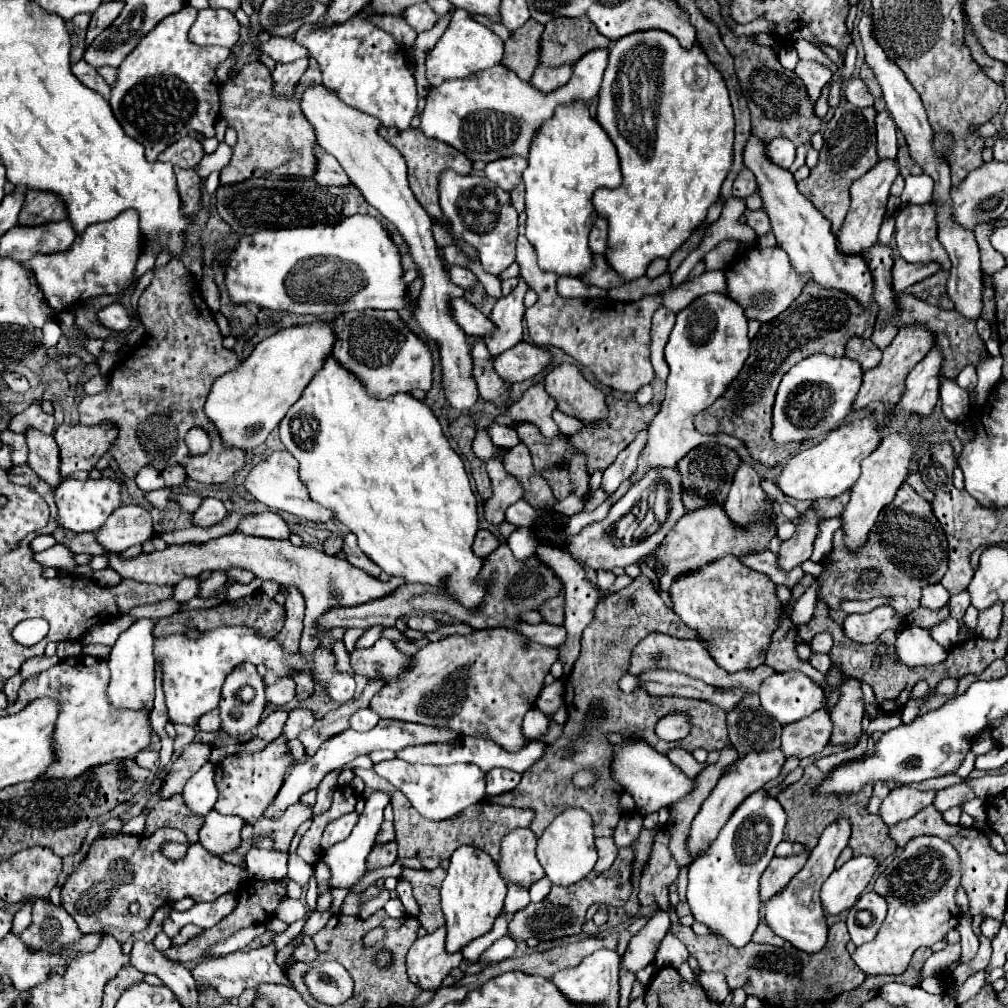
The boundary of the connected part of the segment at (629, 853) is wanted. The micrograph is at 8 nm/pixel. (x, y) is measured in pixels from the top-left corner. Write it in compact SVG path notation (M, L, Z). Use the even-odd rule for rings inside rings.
M621 848L617 860L613 866L597 876L593 882L581 880L571 886L553 886L551 894L537 904L529 904L527 908L519 910L513 920L509 922L509 934L517 940L549 940L549 938L565 938L581 932L581 926L585 922L585 912L591 904L609 904L609 906L623 906L631 894L631 864L633 864L633 850Z

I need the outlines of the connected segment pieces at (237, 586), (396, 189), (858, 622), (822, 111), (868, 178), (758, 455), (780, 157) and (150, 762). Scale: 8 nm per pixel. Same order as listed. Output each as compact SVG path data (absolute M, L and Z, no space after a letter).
M257 577L249 584L235 583L227 589L226 600L237 600L251 595L254 591L260 590L261 585L262 580Z
M311 84L303 96L301 96L301 112L309 120L309 124L315 130L317 144L337 158L349 180L361 190L365 200L377 208L391 224L397 226L405 242L409 244L411 256L415 264L419 266L419 276L423 278L423 290L421 300L415 310L415 318L421 324L421 328L439 342L439 354L441 354L441 366L443 366L443 384L445 394L455 410L469 410L477 398L477 384L473 380L473 362L471 362L471 348L467 344L467 336L461 334L459 326L451 318L451 310L447 306L447 298L463 296L465 292L451 284L449 274L443 270L443 262L439 258L437 244L431 234L431 216L417 204L417 198L413 196L409 182L407 182L407 166L397 148L393 148L389 142L385 142L379 136L381 122L369 114L363 114L351 106L347 106L335 90L325 88L323 84Z
M879 606L869 614L849 614L845 618L843 630L853 642L873 644L885 630L903 630L907 626L907 616L895 612L889 606Z
M825 86L825 88L823 88L823 92L821 92L821 96L819 96L819 100L815 102L815 116L817 116L817 118L823 118L823 116L827 114L827 110L829 110L827 96L829 96L829 88Z
M881 160L865 176L861 176L859 180L855 180L851 184L851 206L849 206L847 218L843 222L843 228L835 234L837 248L843 254L861 256L867 248L871 248L877 242L877 232L883 222L883 214L885 214L885 206L887 206L887 198L889 198L889 188L891 188L897 174L899 174L899 168L897 168L895 160Z
M809 282L803 294L781 316L777 316L777 320L761 326L755 340L751 340L751 354L743 370L713 406L695 416L695 430L699 430L701 434L725 432L729 436L735 436L747 446L755 462L777 466L799 448L799 444L775 444L771 438L771 410L781 376L811 354L845 356L845 344L851 336L871 336L877 310L877 302L867 304L865 308L845 292L821 288L817 282Z
M785 138L771 140L767 144L767 152L769 152L771 160L775 164L779 164L781 168L789 168L795 160L795 144L791 140L785 140Z
M144 750L139 752L134 760L139 766L151 770L159 760L159 752Z

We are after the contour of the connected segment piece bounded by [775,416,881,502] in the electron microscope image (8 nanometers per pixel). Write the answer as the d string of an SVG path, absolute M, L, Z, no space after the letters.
M873 416L845 424L839 430L833 430L823 442L791 456L787 460L783 472L777 476L775 484L785 496L795 498L795 500L813 502L819 498L835 498L853 486L853 482L857 480L857 476L861 472L859 470L861 460L865 456L869 456L873 450L877 450L879 442L881 442L881 432L875 430Z

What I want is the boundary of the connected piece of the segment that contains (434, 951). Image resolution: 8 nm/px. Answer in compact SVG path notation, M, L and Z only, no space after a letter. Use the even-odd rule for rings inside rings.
M439 928L413 942L407 952L407 976L421 990L435 990L461 962L459 952L445 952L445 928Z

